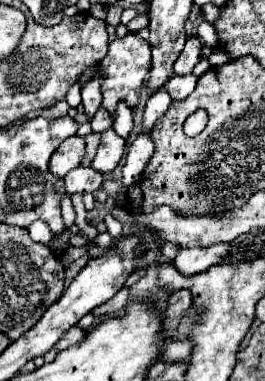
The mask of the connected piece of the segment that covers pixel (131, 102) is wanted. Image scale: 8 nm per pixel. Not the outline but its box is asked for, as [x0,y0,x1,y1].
[95,34,151,116]

